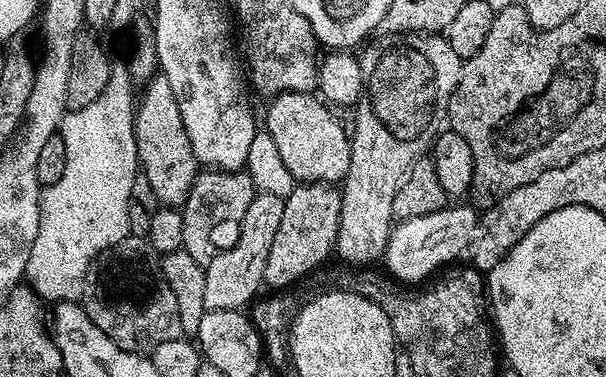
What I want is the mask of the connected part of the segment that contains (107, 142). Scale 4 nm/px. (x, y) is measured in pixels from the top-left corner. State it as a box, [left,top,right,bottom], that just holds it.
[25,61,139,302]

